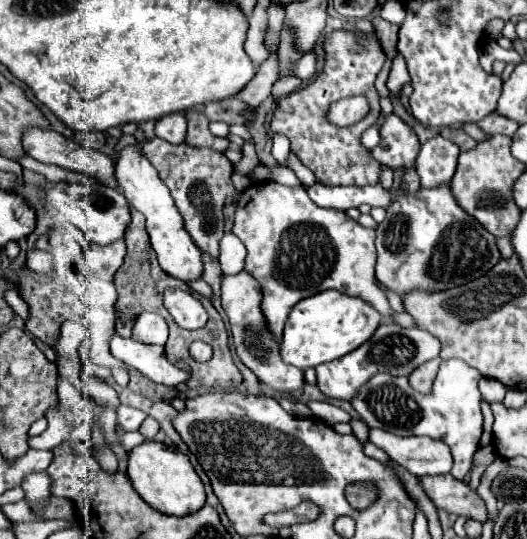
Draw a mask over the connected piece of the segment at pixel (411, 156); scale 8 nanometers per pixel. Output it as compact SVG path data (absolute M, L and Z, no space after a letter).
M395 114L387 118L387 122L381 128L381 142L369 150L369 156L377 162L387 164L389 168L399 168L405 166L407 174L403 178L403 184L397 194L401 192L417 192L419 188L419 178L415 170L415 158L419 154L419 140L415 132Z

